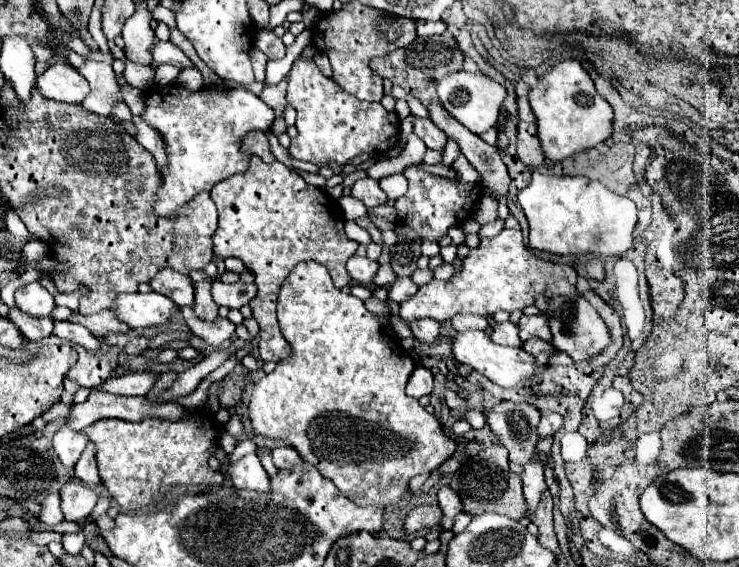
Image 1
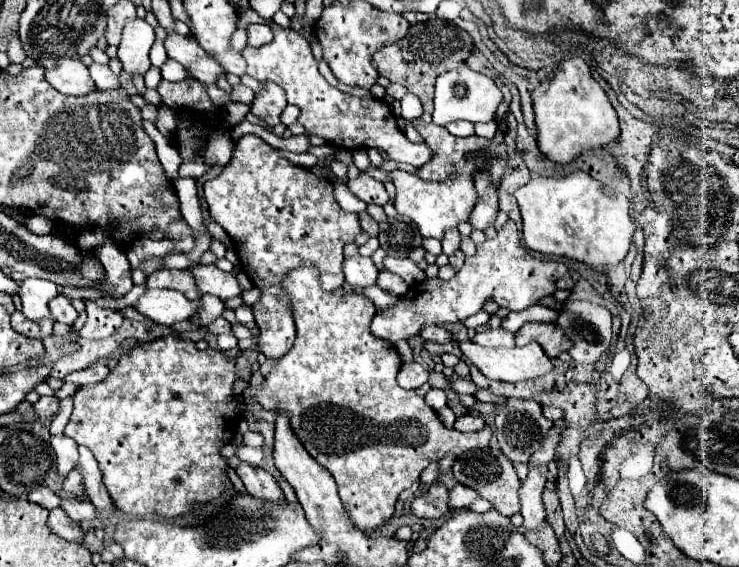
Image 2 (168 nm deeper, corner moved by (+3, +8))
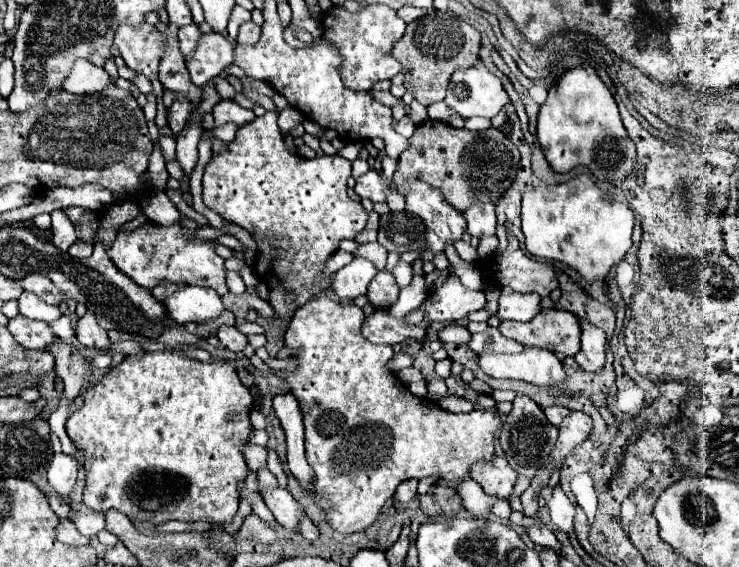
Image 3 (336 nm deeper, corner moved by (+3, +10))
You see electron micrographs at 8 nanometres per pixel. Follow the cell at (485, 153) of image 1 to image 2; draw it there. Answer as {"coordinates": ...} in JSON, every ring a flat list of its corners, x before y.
{"coordinates":[[482,171,480,175,474,175,476,191,478,191,478,201,474,205,474,211,470,215,470,223,474,229,486,229,488,225,494,223,496,213,498,213,498,185,492,183,488,171]]}

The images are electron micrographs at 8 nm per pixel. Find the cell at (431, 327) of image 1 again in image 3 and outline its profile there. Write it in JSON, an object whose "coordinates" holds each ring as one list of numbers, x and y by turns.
{"coordinates":[[450,323,446,325,440,333,438,333,438,339,444,341,444,343,468,343,470,341,470,331,458,323]]}

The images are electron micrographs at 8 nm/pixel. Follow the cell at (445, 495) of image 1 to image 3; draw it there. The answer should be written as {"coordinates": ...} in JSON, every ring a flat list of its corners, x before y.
{"coordinates":[[474,479,462,481,458,485,458,495,464,501,464,509,470,511,474,517,488,517,492,505,498,501,498,497,486,495,484,489]]}

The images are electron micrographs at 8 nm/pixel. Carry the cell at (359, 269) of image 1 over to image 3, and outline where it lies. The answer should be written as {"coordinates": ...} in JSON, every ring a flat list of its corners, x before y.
{"coordinates":[[356,257,352,259,352,263,344,265,340,271,334,273,332,283,330,283,330,291,334,291,336,297,350,299,354,301,358,295,364,295,368,289,368,283,374,279,376,275,376,267,372,265,372,261]]}

